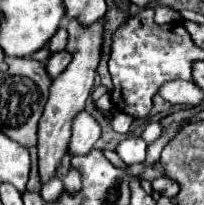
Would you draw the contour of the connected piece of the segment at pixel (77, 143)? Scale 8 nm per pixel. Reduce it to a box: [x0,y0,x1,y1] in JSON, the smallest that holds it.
[69,113,101,155]

